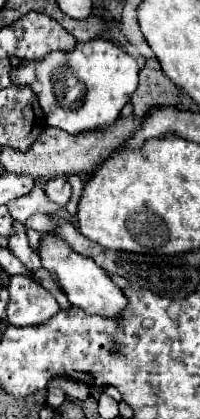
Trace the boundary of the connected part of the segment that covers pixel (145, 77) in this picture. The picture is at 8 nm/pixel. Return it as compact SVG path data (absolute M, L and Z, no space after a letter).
M156 59L146 61L144 69L140 71L140 85L132 95L132 105L134 105L134 113L142 115L146 111L146 107L152 107L154 103L180 103L178 97L178 87L174 83L170 83L164 77L164 71L160 69L160 63Z

